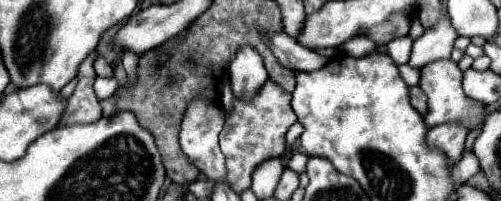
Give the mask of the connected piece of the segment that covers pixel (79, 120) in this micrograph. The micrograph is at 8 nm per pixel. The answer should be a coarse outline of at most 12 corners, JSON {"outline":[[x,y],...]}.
{"outline":[[95,52],[79,68],[79,84],[59,126],[103,118],[93,92]]}

